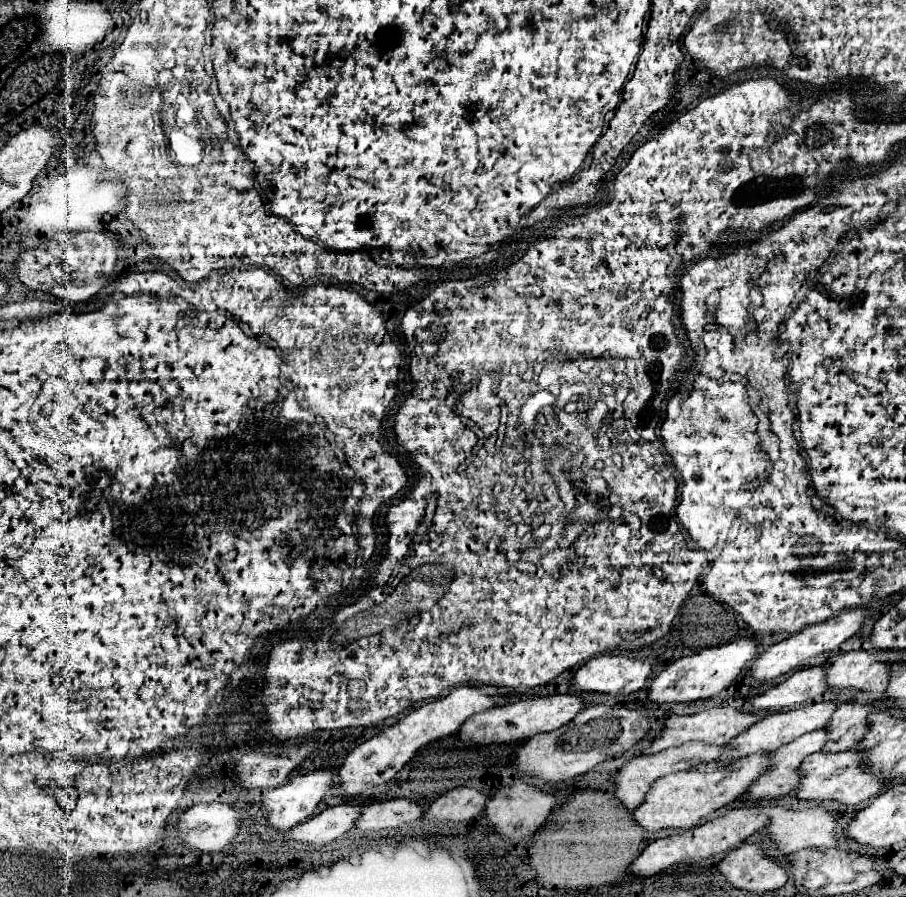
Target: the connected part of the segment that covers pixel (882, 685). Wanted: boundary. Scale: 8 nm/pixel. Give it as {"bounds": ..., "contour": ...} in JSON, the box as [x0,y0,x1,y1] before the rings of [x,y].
{"bounds":[826,652,890,694],"contour":[[[846,652],[832,660],[826,668],[826,684],[830,690],[866,690],[882,694],[888,686],[890,664],[876,662],[874,652]]]}

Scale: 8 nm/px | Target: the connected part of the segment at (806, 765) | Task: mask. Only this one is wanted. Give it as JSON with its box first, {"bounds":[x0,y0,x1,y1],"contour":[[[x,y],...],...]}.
{"bounds":[796,750,884,806],"contour":[[[852,750],[842,752],[842,754],[810,754],[806,762],[802,762],[802,782],[798,784],[796,798],[800,800],[820,800],[820,802],[840,802],[842,806],[856,806],[862,804],[864,800],[872,798],[878,794],[878,790],[884,784],[872,776],[870,772],[866,774],[864,764],[860,762],[860,756],[854,754]]]}

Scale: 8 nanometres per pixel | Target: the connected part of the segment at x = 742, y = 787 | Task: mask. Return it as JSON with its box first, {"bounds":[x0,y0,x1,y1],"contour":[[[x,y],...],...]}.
{"bounds":[632,752,770,832],"contour":[[[762,752],[762,754],[752,754],[748,758],[742,758],[734,762],[732,766],[722,768],[712,774],[676,772],[676,774],[658,778],[654,786],[650,786],[642,806],[632,810],[632,818],[648,832],[660,832],[660,830],[670,830],[670,828],[684,828],[684,830],[692,828],[700,824],[712,812],[738,800],[748,790],[748,786],[766,770],[768,762],[770,762],[768,752]]]}

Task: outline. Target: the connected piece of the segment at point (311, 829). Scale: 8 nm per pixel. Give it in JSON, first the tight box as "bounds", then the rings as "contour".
{"bounds":[286,804,360,844],"contour":[[[342,804],[326,808],[324,812],[300,822],[298,826],[286,832],[286,840],[304,842],[304,844],[328,844],[354,828],[354,820],[360,814],[360,806]]]}

